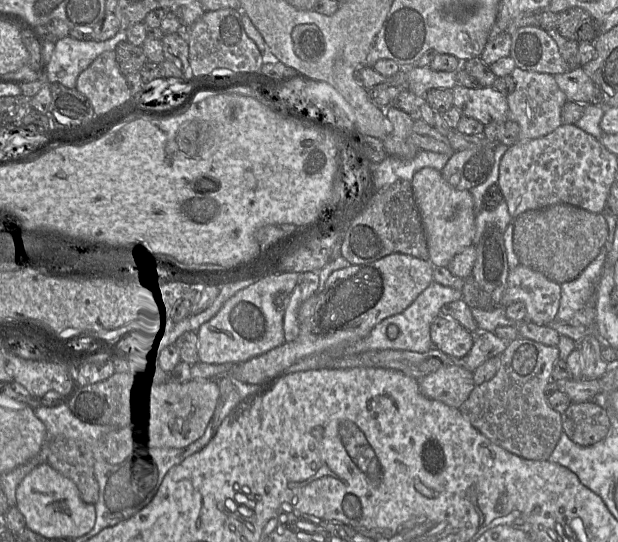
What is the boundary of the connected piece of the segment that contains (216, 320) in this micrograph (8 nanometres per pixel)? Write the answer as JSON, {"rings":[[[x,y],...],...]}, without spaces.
{"rings":[[[279,272],[238,291],[197,331],[199,361],[209,364],[243,363],[282,345],[284,311],[299,273]]]}

